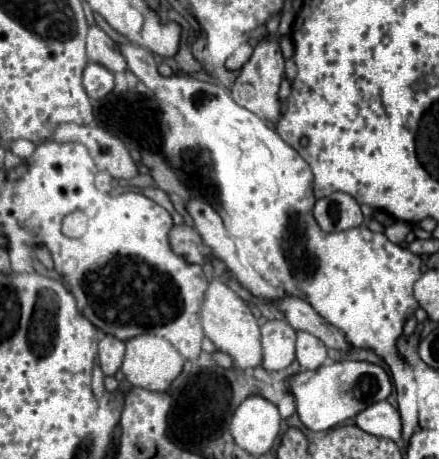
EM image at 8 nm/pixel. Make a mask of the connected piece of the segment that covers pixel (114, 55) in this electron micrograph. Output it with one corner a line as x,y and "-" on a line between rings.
92,26
88,30
86,50
88,50
90,62
102,64
104,68
108,68
114,74
126,70
126,60
120,52
120,46
104,30
100,30
98,26

